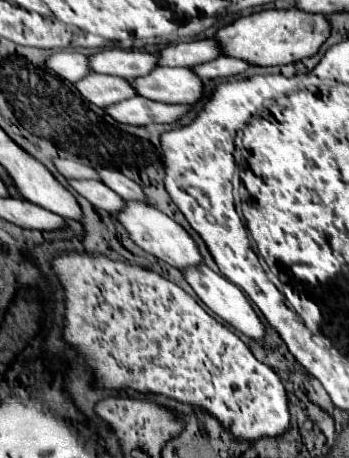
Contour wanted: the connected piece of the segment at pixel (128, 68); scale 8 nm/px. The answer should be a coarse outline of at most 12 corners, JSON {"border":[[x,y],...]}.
{"border":[[109,48],[89,54],[95,74],[133,80],[155,68],[157,56]]}

